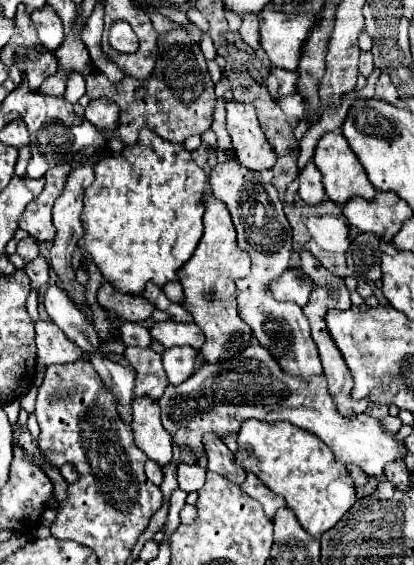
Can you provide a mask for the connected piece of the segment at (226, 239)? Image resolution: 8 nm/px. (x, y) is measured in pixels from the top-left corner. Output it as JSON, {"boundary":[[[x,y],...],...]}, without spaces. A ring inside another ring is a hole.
{"boundary":[[[216,198],[206,200],[206,214],[204,214],[204,236],[194,250],[190,262],[178,270],[180,284],[184,288],[184,308],[192,314],[194,322],[206,334],[206,342],[200,348],[202,362],[220,362],[234,358],[242,348],[250,344],[252,330],[250,326],[238,316],[236,306],[236,284],[234,278],[242,278],[242,268],[250,266],[250,258],[246,250],[240,250],[236,244],[236,230],[230,220],[230,212],[226,204],[218,202]],[[214,292],[214,298],[208,294]]]}

